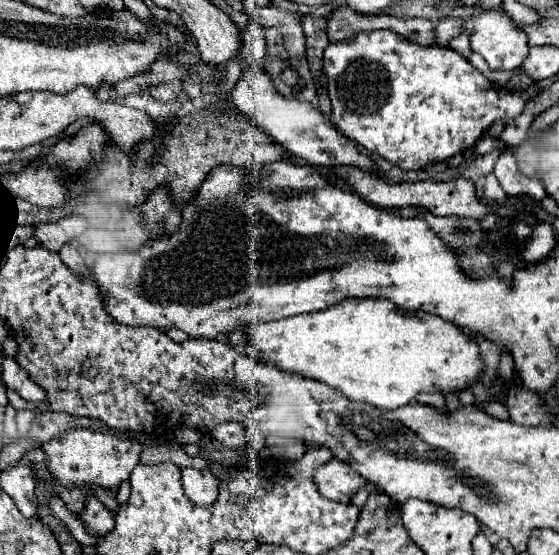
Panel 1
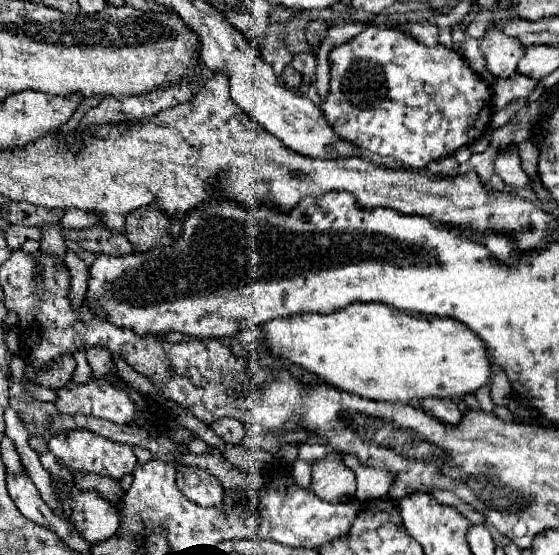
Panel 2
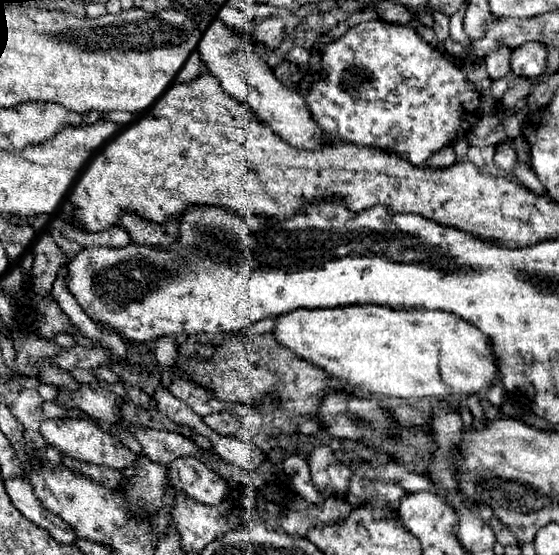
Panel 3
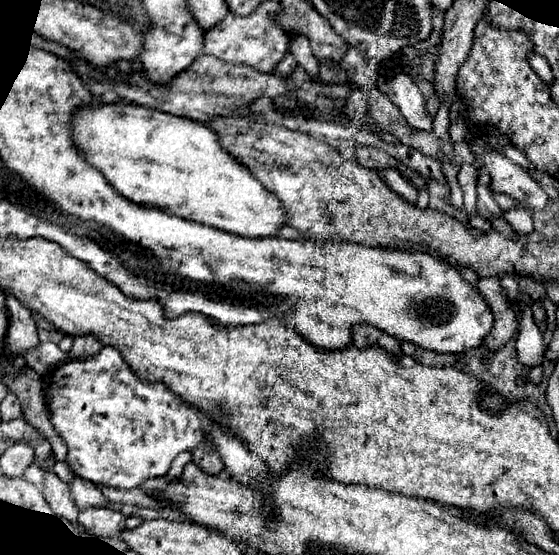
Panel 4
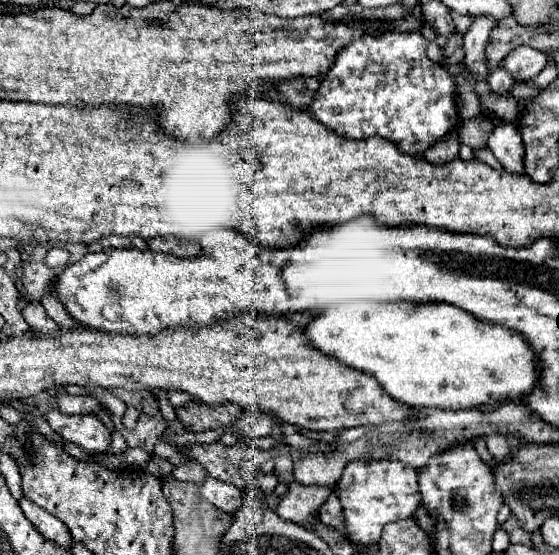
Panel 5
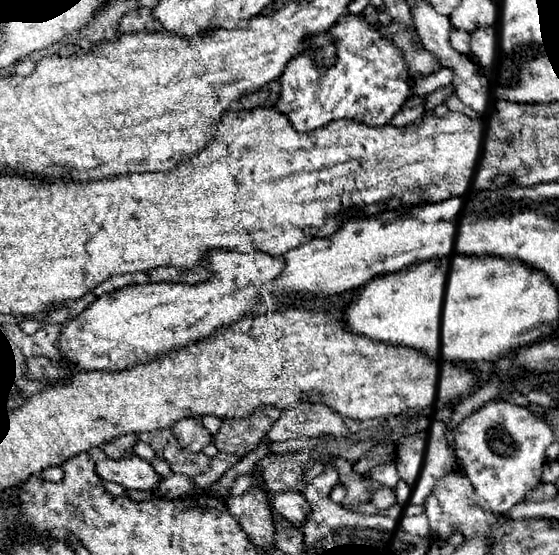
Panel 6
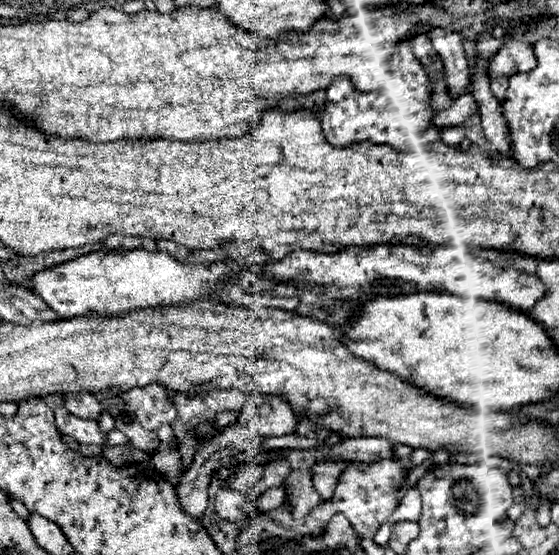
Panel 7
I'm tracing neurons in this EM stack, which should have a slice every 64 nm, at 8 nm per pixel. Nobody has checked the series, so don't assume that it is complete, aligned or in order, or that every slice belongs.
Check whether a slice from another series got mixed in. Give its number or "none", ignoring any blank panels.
none

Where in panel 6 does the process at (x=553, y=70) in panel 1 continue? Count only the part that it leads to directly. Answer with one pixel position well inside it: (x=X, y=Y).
(x=478, y=12)

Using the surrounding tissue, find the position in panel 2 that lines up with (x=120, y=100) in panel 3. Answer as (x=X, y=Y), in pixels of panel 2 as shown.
(x=109, y=91)

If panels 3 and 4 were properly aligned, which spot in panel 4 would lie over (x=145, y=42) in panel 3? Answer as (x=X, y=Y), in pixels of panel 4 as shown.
(x=347, y=550)

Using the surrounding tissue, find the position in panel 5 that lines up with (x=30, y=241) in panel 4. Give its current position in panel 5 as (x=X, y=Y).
(x=529, y=240)

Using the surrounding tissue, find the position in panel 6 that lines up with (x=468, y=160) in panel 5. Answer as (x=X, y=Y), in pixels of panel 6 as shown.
(x=446, y=120)

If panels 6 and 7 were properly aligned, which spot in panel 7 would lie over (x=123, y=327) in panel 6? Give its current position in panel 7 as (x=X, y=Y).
(x=112, y=288)

